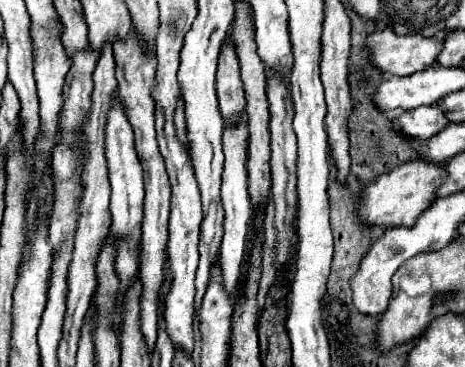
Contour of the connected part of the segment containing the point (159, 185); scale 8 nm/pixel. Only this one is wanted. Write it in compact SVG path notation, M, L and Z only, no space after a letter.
M133 30L129 32L129 38L125 42L115 42L113 44L113 54L115 54L115 78L119 82L119 100L123 104L125 116L135 132L135 148L143 166L143 178L145 178L145 216L143 216L143 256L141 256L141 280L145 286L143 292L143 310L141 310L141 332L147 340L149 350L155 344L157 338L157 292L159 284L163 282L163 264L165 264L165 248L167 248L167 222L169 222L169 198L171 198L171 188L169 188L169 176L165 172L163 156L157 146L155 138L155 100L151 96L155 88L155 66L157 60L155 56L147 56L141 44L135 40Z

